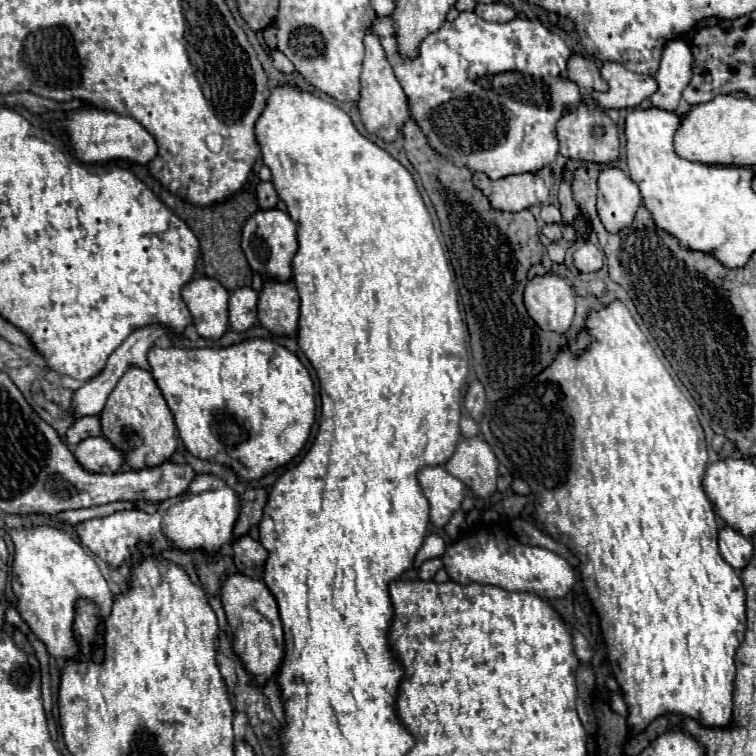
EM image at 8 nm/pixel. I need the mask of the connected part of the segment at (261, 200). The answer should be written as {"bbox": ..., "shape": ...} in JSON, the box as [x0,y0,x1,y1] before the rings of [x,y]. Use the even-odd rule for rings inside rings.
{"bbox":[256,181,278,209],"shape":[[[270,181],[260,183],[260,185],[256,187],[256,195],[258,195],[258,205],[260,205],[260,209],[274,209],[276,203],[278,203],[278,193],[276,193],[276,189],[272,187]]]}

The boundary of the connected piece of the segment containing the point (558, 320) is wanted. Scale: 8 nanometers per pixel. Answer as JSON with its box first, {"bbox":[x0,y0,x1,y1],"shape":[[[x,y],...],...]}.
{"bbox":[523,273,574,333],"shape":[[[554,273],[534,277],[524,289],[523,300],[528,315],[544,331],[566,333],[570,329],[574,317],[574,291],[566,279]]]}

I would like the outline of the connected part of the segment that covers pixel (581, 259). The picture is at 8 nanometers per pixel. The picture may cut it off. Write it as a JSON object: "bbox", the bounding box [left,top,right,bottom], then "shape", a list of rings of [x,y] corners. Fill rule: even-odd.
{"bbox":[574,241,604,271],"shape":[[[586,241],[574,251],[574,265],[578,271],[598,271],[604,265],[604,253],[600,247]]]}

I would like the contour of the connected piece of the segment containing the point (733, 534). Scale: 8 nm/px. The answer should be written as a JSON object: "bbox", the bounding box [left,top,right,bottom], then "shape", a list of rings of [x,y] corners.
{"bbox":[718,527,754,569],"shape":[[[730,527],[720,529],[718,547],[720,547],[720,555],[724,557],[724,561],[730,563],[734,569],[744,569],[754,555],[752,543]]]}

